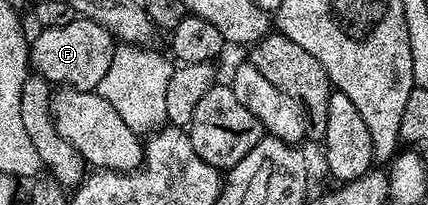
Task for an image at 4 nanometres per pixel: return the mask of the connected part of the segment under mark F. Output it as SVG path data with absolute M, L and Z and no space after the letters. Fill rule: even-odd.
M86 18L75 19L63 28L41 30L29 46L32 69L51 84L64 84L75 90L96 91L99 80L111 68L115 39L103 27Z

